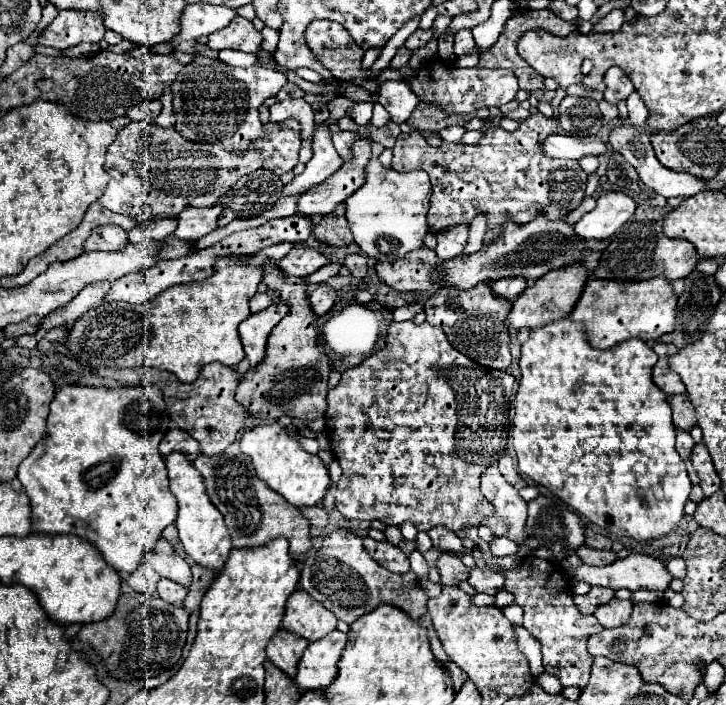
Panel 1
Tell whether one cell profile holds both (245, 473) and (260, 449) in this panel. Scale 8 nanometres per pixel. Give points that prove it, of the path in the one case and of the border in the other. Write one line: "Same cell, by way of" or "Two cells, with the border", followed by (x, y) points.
Two cells, with the border (239, 441), (244, 455), (251, 457), (256, 475), (271, 490), (283, 496), (289, 504), (300, 509)

